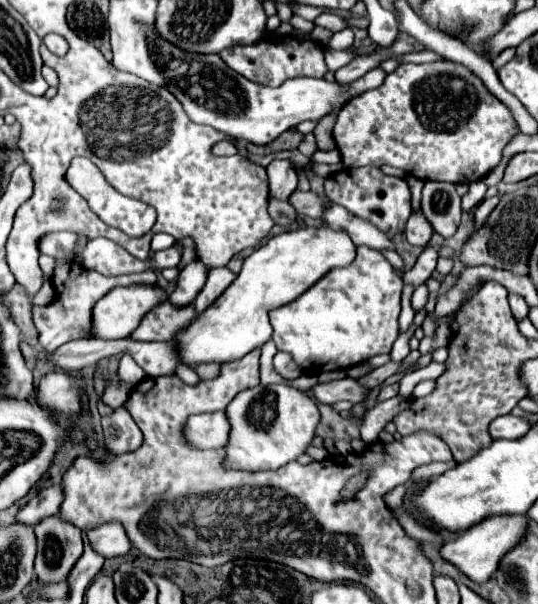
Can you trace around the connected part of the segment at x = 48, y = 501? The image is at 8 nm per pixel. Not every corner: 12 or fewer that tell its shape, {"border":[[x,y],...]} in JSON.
{"border":[[62,487],[42,489],[20,509],[16,519],[36,525],[56,515]]}

